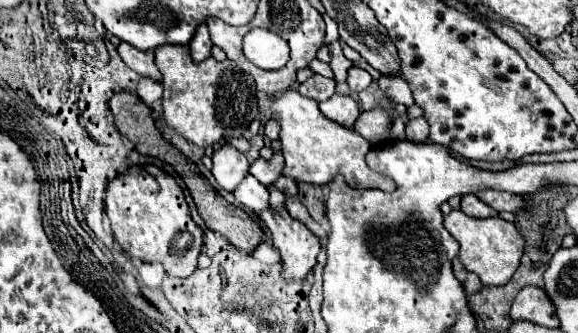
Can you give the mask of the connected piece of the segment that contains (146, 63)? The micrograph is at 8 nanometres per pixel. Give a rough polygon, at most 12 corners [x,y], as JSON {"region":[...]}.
{"region":[[120,43],[118,53],[140,77],[162,79],[152,51]]}

